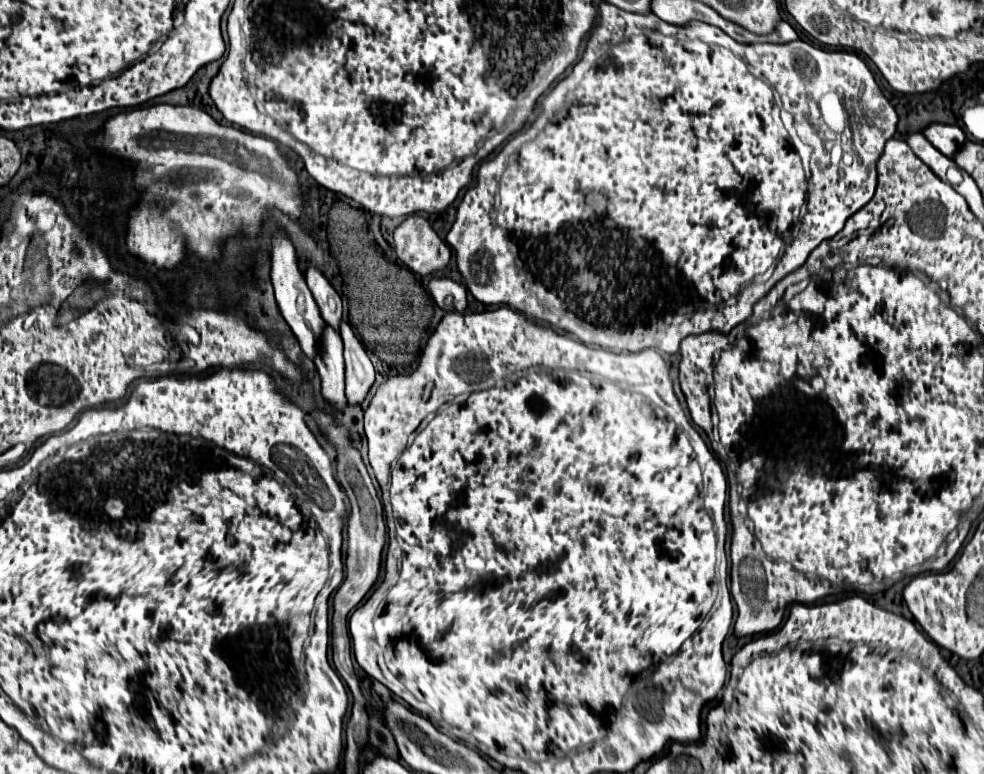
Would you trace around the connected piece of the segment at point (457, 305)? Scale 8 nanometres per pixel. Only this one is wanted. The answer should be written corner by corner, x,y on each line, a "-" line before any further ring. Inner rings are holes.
433,277
427,285
433,301
445,311
463,311
467,307
467,289
445,277

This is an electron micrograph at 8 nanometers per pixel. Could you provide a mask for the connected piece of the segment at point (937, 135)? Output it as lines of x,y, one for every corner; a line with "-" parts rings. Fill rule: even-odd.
931,123
923,129
923,135
927,135
929,143
947,157
951,157
965,141
965,133
961,131
961,127
943,123

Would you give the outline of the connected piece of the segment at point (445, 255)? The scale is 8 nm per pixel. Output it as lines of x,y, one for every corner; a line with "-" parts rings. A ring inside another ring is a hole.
419,215
407,217
395,231
395,253
417,275
431,275
447,267
451,259
451,249
439,239
431,229
427,219

